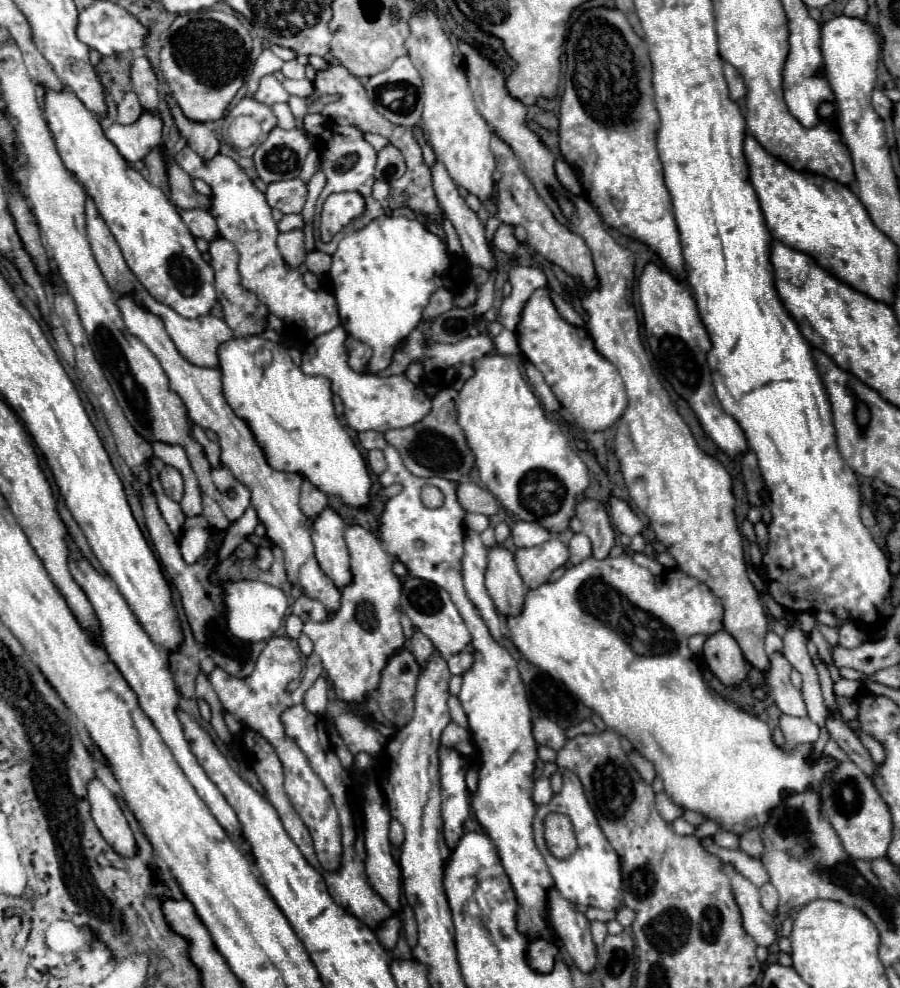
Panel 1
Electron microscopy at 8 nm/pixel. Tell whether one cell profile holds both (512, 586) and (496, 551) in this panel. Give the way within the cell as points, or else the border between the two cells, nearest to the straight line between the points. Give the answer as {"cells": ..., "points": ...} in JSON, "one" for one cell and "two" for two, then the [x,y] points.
{"cells":"one","points":[[514,583]]}

